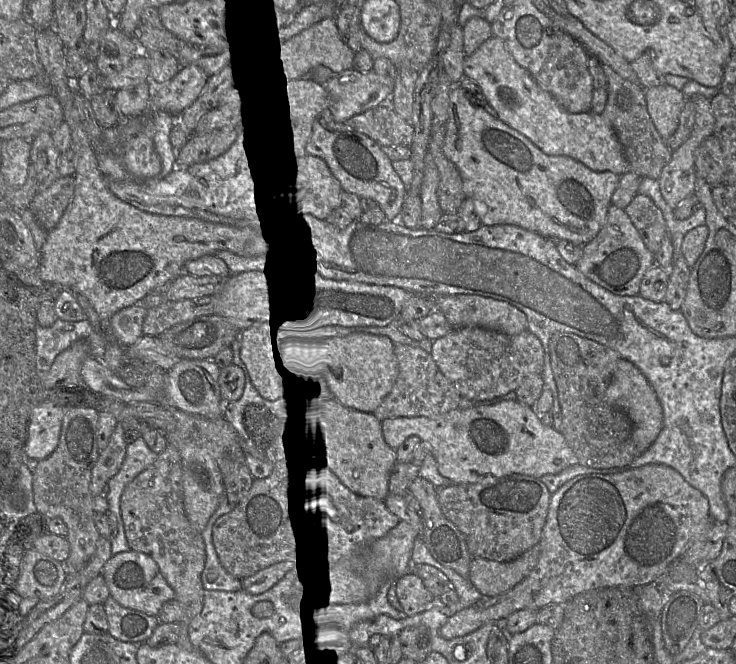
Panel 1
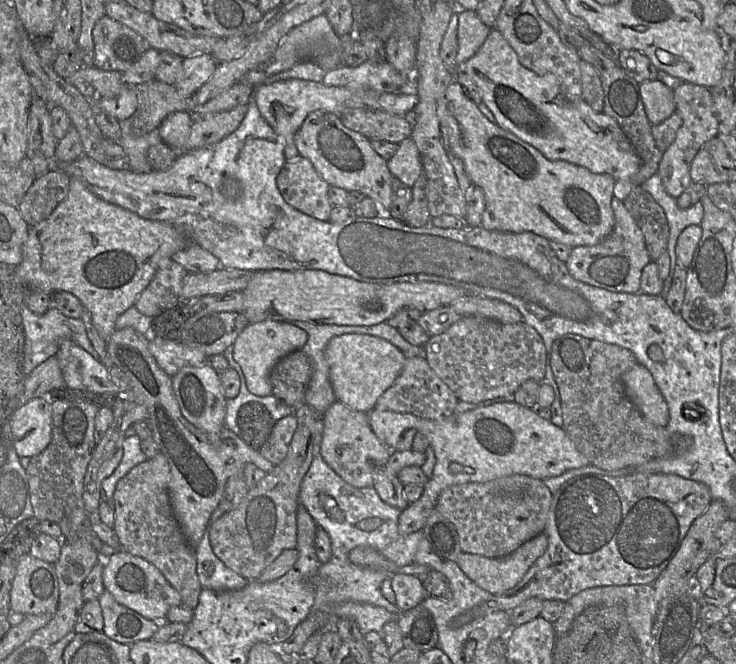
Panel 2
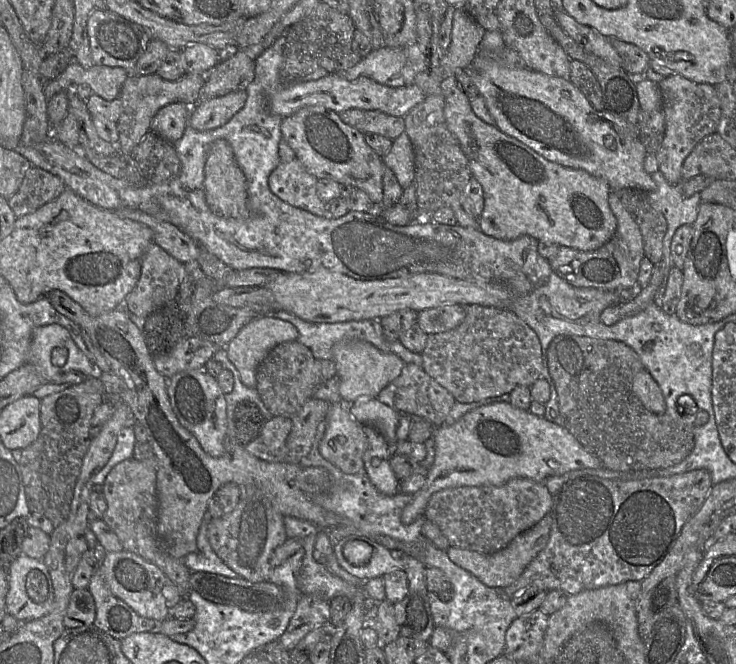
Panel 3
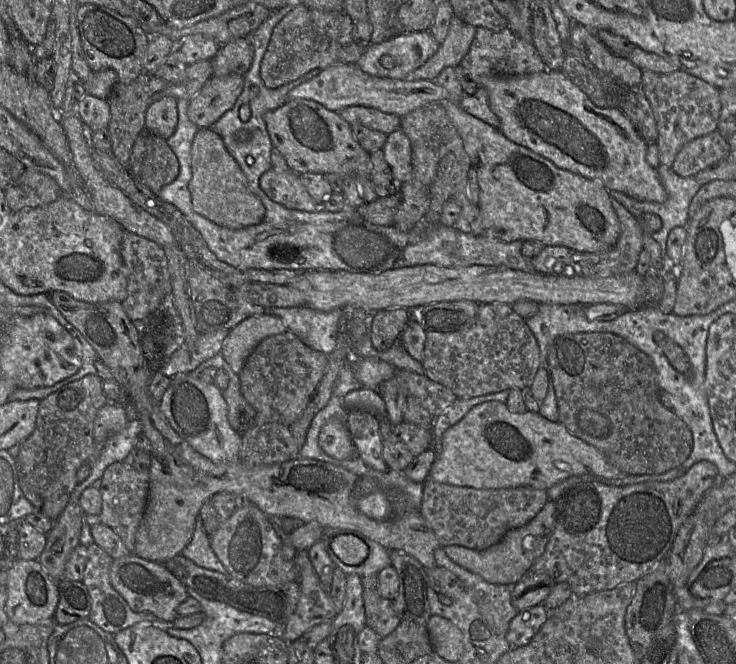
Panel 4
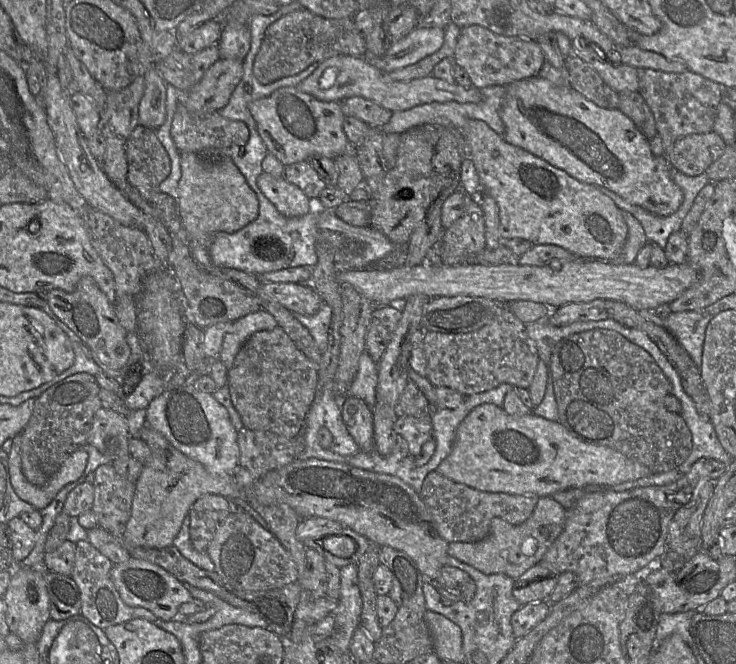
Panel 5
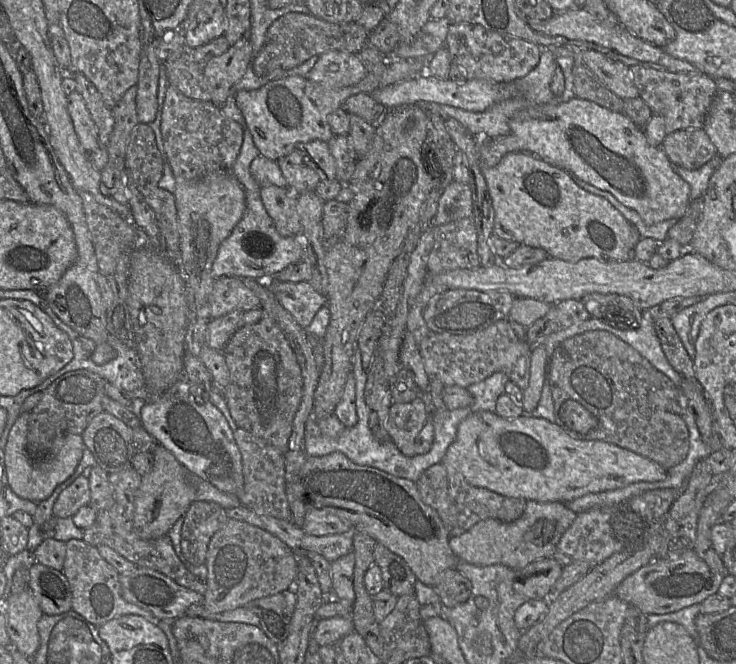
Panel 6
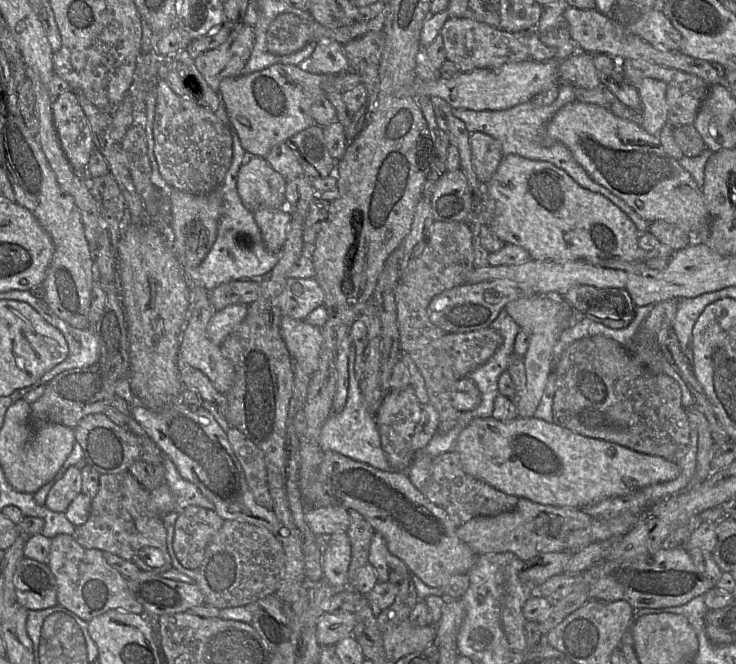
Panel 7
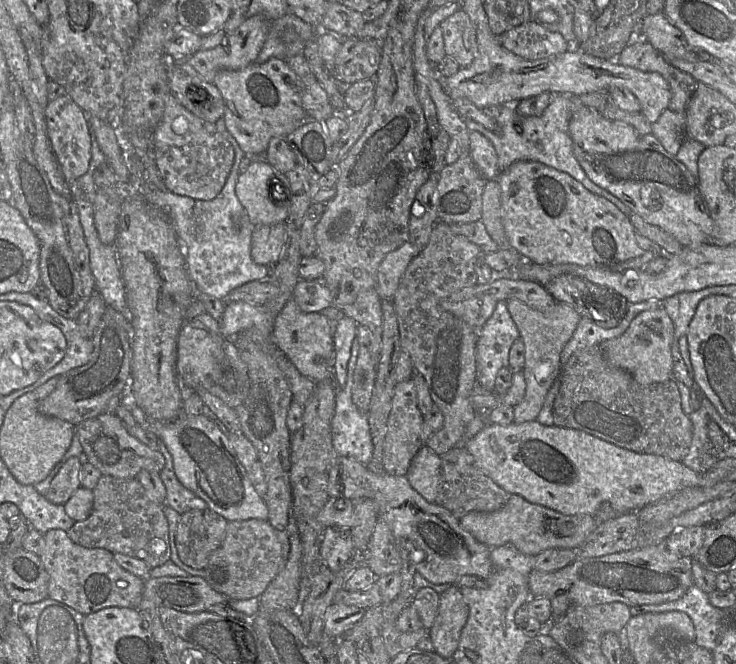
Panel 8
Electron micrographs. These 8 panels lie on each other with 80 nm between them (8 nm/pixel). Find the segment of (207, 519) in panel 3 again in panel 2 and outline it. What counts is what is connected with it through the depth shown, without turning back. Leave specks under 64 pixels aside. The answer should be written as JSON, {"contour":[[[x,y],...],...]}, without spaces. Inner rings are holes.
{"contour":[[[215,509],[205,528],[204,534],[195,548],[197,557],[197,575],[203,589],[240,590],[249,581],[228,568],[213,552],[210,544],[210,529],[213,523],[223,514]]]}

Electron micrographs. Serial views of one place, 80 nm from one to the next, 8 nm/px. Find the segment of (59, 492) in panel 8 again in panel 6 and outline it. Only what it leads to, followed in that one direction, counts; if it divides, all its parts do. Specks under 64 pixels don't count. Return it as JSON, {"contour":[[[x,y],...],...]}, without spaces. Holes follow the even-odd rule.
{"contour":[[[90,468],[79,475],[61,491],[53,505],[54,517],[72,517],[81,507],[90,503],[90,487],[87,479]]]}

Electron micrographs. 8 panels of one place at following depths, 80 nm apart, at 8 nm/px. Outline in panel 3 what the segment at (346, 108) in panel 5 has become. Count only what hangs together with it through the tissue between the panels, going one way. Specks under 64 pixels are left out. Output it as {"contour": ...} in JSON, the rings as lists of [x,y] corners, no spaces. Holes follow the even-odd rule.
{"contour":[[[352,108],[338,114],[343,122],[363,134],[374,133],[394,140],[405,132],[403,117],[388,115],[381,111]]]}

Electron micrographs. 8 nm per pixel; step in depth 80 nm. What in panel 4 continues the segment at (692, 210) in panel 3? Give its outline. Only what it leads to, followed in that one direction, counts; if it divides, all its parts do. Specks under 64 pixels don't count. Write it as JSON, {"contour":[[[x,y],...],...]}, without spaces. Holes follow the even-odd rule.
{"contour":[[[659,165],[657,172],[660,181],[667,193],[667,200],[663,203],[640,201],[619,191],[612,190],[609,191],[609,194],[612,198],[621,203],[635,218],[641,217],[645,213],[652,213],[658,215],[662,219],[661,229],[653,233],[652,237],[660,244],[667,265],[668,260],[666,255],[666,248],[668,235],[675,227],[686,227],[689,221],[688,211],[690,203],[696,193],[699,191],[701,185],[697,182],[695,177],[682,177],[676,174],[671,167]]]}

